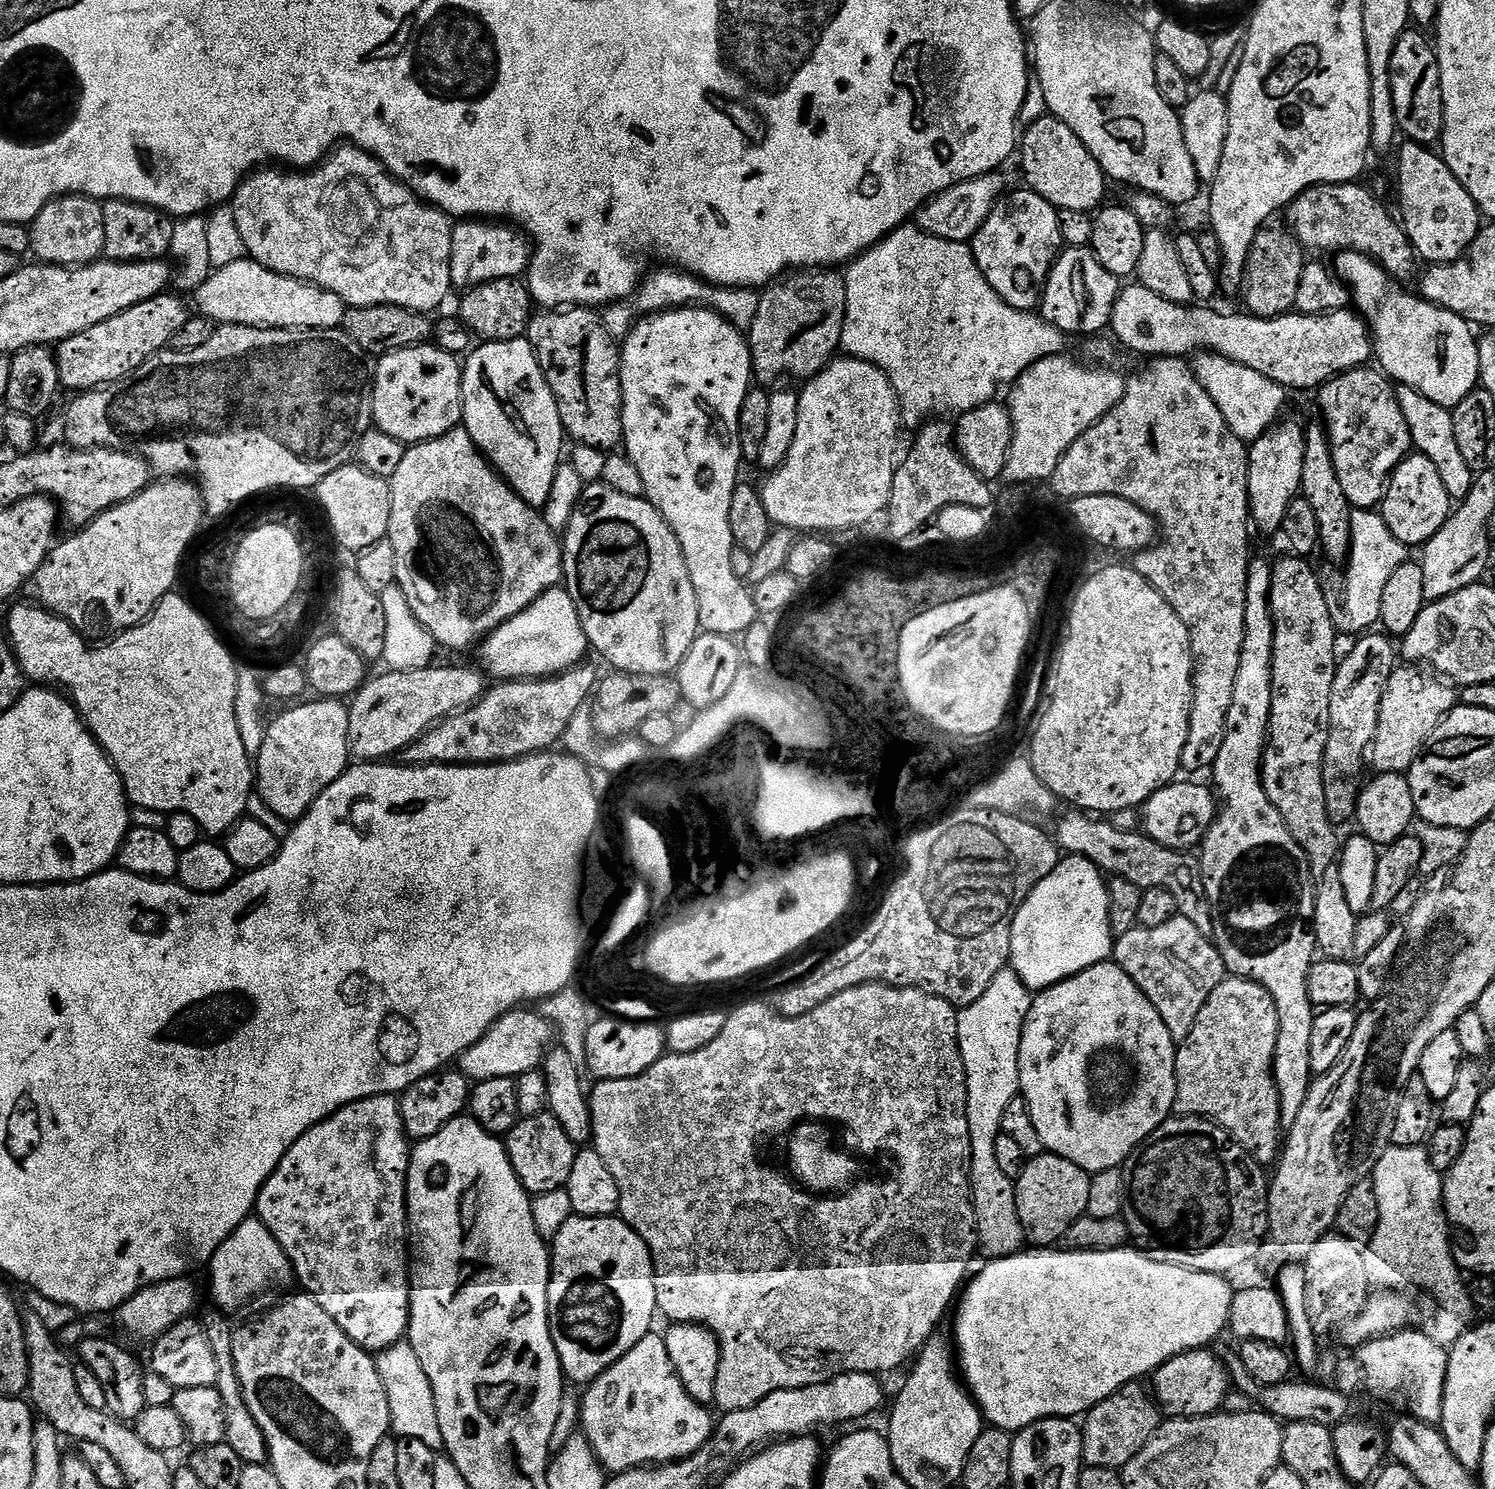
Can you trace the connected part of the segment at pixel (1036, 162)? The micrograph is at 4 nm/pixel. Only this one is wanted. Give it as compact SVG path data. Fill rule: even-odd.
M1043 116L1023 129L1018 140L1018 160L1019 156L1027 191L1046 198L1056 209L1095 213L1105 203L1104 195L1110 184L1102 166L1086 150L1082 138L1057 116Z

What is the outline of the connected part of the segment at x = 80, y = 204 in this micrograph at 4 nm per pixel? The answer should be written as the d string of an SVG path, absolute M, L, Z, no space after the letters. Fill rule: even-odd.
M59 196L41 210L30 225L31 255L42 264L74 268L94 264L104 256L106 226L102 226L103 207L87 196Z

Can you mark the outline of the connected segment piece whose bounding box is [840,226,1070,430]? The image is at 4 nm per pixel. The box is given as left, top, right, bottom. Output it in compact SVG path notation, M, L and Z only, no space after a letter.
M915 226L895 228L892 233L878 241L873 248L867 248L866 251L860 253L855 260L847 265L843 278L846 282L846 318L842 326L841 349L851 359L865 360L874 366L878 366L886 374L886 378L890 378L900 403L900 419L905 429L919 429L929 418L947 417L944 416L947 412L959 414L974 410L983 404L993 403L997 399L996 391L1003 384L1005 386L1015 384L1017 378L1023 372L1030 366L1034 366L1034 362L1038 362L1042 358L1061 355L1067 349L1064 347L1070 343L1066 333L1054 326L1050 326L1050 322L1046 322L1043 316L1035 311L1023 312L1018 310L1014 306L1007 304L1000 297L998 290L994 290L994 286L990 286L990 282L986 282L982 270L978 270L978 262L972 253L971 243L950 242L946 238L938 238L937 236L926 234L922 229Z

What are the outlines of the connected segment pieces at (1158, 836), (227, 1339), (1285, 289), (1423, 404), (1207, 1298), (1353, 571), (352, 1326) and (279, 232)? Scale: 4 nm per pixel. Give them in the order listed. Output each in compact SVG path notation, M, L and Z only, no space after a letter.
M1173 782L1158 790L1142 806L1142 831L1154 842L1167 848L1192 850L1203 841L1208 827L1218 815L1218 797L1204 784Z
M211 1310L202 1316L202 1323L210 1338L210 1346L214 1346L214 1354L218 1358L218 1378L215 1387L219 1388L226 1406L226 1438L224 1443L230 1446L230 1450L238 1453L238 1458L247 1466L249 1464L267 1465L270 1460L268 1439L262 1432L262 1426L255 1421L255 1416L250 1412L250 1406L244 1397L244 1391L240 1385L240 1379L234 1366L234 1354L232 1353L233 1325L228 1325L229 1317L219 1310Z
M1269 222L1256 231L1248 262L1244 269L1243 307L1258 318L1269 320L1275 316L1289 315L1295 309L1298 285L1306 263L1306 249L1293 234L1287 223Z
M1397 387L1396 397L1402 406L1406 426L1410 426L1415 451L1419 455L1430 458L1430 462L1434 462L1434 467L1442 477L1442 486L1446 486L1446 494L1450 494L1453 501L1456 502L1464 500L1472 489L1474 474L1470 470L1470 466L1466 466L1466 458L1462 458L1462 450L1458 450L1458 441L1454 438L1451 411L1438 406L1438 402L1430 402L1430 398L1418 394L1418 390L1413 388Z
M1044 1246L1039 1250L1021 1250L1015 1252L1013 1256L998 1256L989 1259L987 1261L989 1264L977 1276L975 1273L967 1281L966 1287L959 1297L958 1307L955 1309L957 1312L954 1348L958 1353L959 1375L968 1391L971 1392L976 1405L984 1413L985 1421L991 1427L1000 1428L1003 1432L1013 1434L1022 1432L1039 1420L1049 1418L1083 1417L1094 1406L1098 1406L1098 1402L1110 1398L1110 1394L1114 1394L1122 1386L1151 1377L1156 1369L1161 1368L1166 1362L1170 1362L1170 1358L1195 1348L1208 1348L1211 1345L1211 1340L1218 1339L1228 1328L1234 1288L1224 1281L1227 1279L1223 1275L1215 1272L1195 1272L1177 1264L1153 1260L1151 1256L1132 1246L1125 1246L1118 1250L1106 1250L1105 1252L1056 1251L1060 1250L1053 1250L1051 1247Z
M1356 510L1352 514L1352 548L1348 552L1346 561L1346 569L1348 573L1344 576L1344 624L1350 631L1356 632L1355 634L1364 634L1369 630L1375 629L1380 624L1380 611L1382 610L1382 594L1386 587L1386 581L1394 575L1394 570L1398 570L1398 566L1409 563L1410 549L1408 545L1398 542L1398 538L1394 538L1394 534L1390 534L1390 526L1386 526L1386 522L1380 517L1379 511L1376 510Z
M395 1095L362 1098L358 1102L348 1104L345 1108L338 1109L333 1116L326 1117L320 1124L315 1124L313 1128L306 1130L306 1134L302 1134L302 1138L298 1138L298 1142L294 1142L294 1146L290 1146L290 1150L284 1155L282 1162L278 1162L274 1174L270 1174L268 1181L260 1187L254 1209L255 1215L270 1230L270 1234L274 1234L274 1238L278 1238L278 1244L282 1246L282 1250L286 1250L286 1258L290 1258L295 1279L304 1287L301 1289L307 1295L313 1296L318 1302L318 1306L322 1306L322 1310L326 1310L326 1314L330 1314L334 1318L334 1322L338 1322L338 1326L342 1326L342 1330L346 1330L348 1337L359 1348L364 1348L373 1354L393 1348L395 1344L401 1343L408 1334L408 1307L412 1297L410 1237L408 1235L409 1155L410 1137L402 1122L399 1099Z
M340 146L315 168L307 170L257 170L242 181L232 197L230 205L234 212L238 231L242 234L245 250L251 259L256 260L266 270L274 270L283 276L293 276L295 280L304 280L308 284L317 284L319 288L330 290L342 298L348 308L365 308L366 306L398 306L411 312L432 314L432 311L453 291L450 278L450 246L452 245L453 221L447 212L420 199L404 183L396 180L386 171L384 163L376 157L363 152L355 146Z

